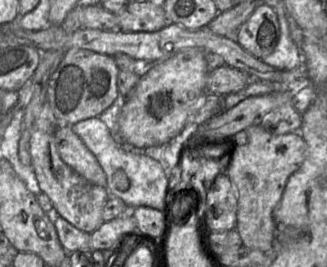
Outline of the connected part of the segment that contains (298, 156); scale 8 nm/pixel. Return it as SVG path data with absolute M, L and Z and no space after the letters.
M261 125L236 134L237 147L226 169L238 197L237 225L243 245L250 249L272 248L275 238L273 212L281 201L289 177L307 156L307 145L299 132L274 135Z

